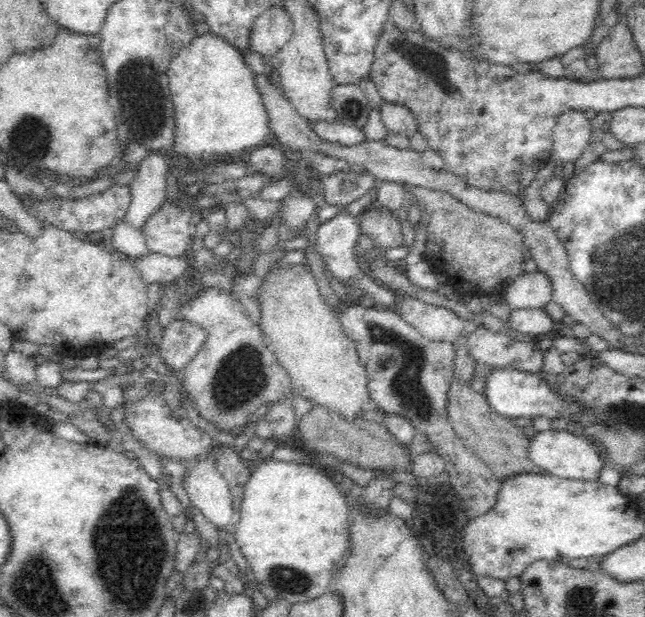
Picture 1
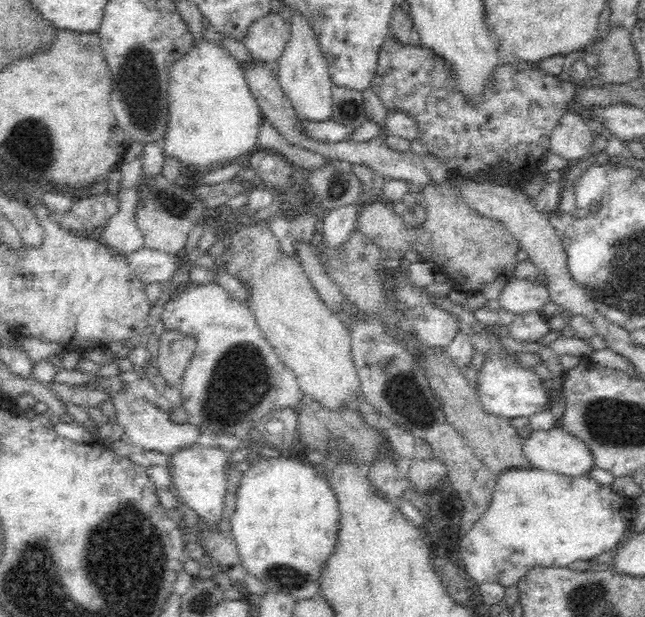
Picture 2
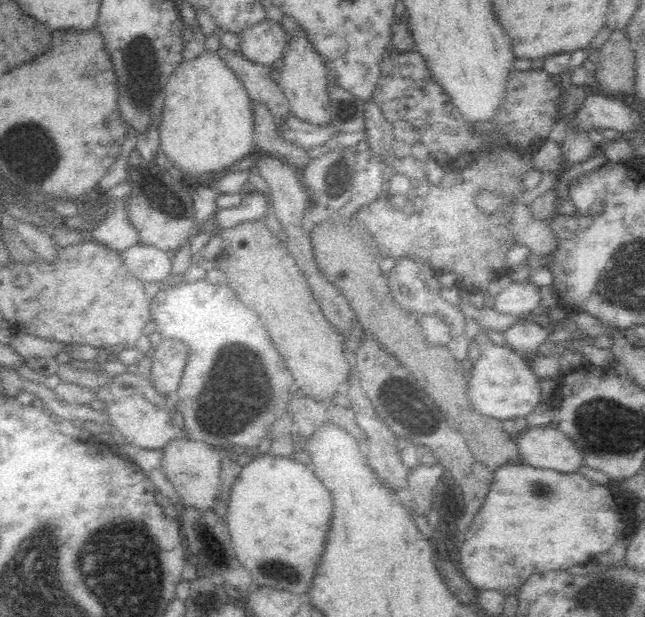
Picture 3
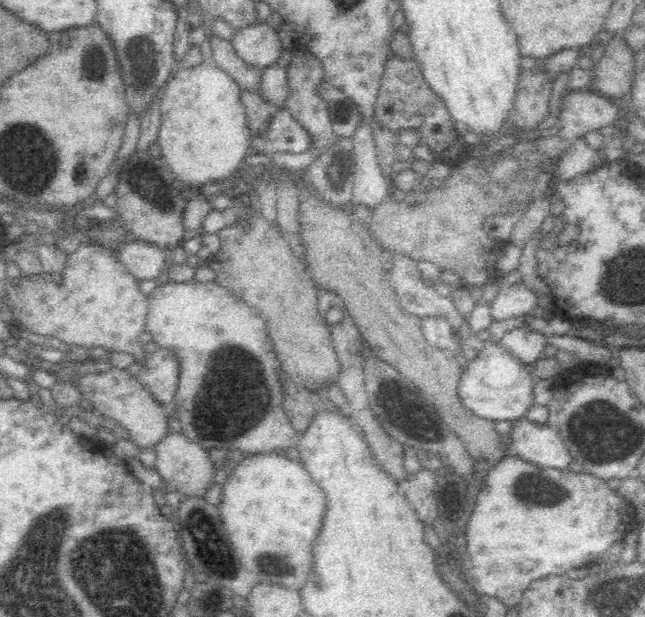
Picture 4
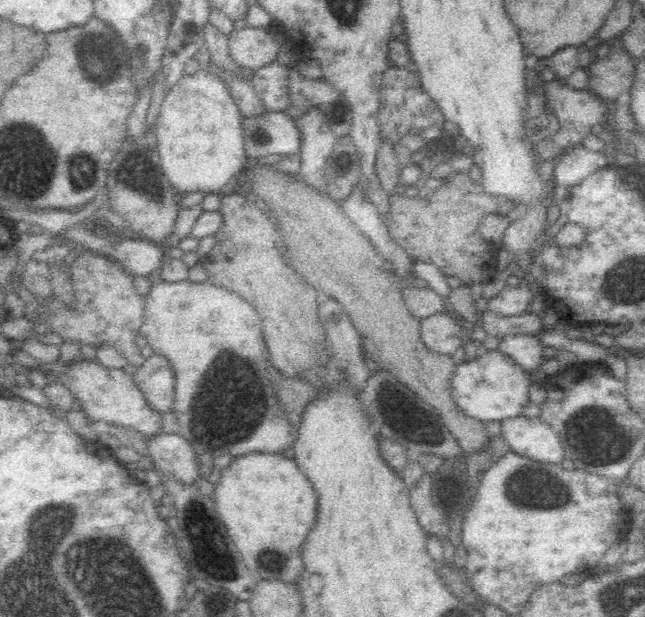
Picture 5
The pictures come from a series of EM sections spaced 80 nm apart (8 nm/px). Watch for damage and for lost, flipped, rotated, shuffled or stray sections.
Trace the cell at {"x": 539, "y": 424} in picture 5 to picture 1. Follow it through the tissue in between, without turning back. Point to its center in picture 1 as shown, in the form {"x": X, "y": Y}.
{"x": 561, "y": 453}

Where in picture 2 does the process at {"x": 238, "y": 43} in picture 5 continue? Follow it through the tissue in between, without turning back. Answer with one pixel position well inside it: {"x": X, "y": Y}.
{"x": 269, "y": 35}

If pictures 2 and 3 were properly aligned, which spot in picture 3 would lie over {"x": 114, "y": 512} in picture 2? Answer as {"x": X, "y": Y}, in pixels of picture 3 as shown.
{"x": 114, "y": 512}

